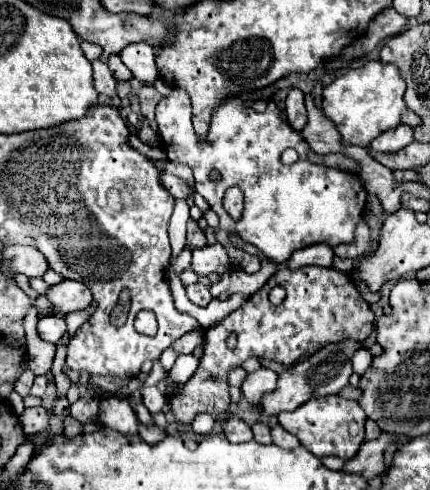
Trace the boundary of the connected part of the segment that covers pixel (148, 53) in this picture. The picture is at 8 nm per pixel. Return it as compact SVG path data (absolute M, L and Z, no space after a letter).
M146 42L130 44L122 50L120 58L138 80L154 84L154 80L158 78L156 64L150 64L154 62L154 48L150 44Z

